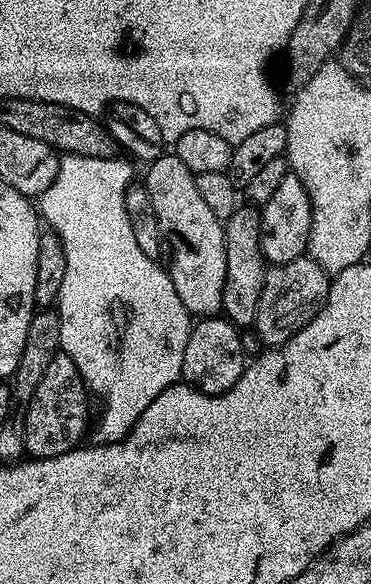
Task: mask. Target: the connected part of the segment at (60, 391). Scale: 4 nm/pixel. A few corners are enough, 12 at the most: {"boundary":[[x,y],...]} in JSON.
{"boundary":[[53,357],[25,411],[25,455],[82,446],[91,395]]}

